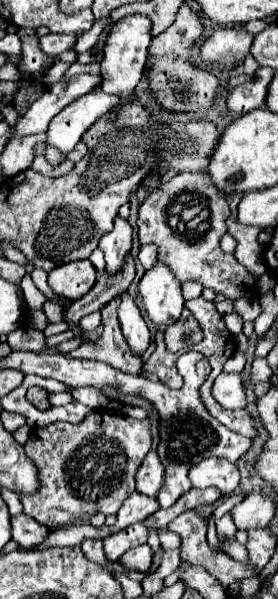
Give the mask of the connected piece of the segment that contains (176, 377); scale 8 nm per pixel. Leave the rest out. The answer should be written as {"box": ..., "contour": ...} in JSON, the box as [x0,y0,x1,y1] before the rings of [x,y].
{"box":[144,330,182,388],"contour":[[[162,330],[156,332],[156,350],[152,352],[152,356],[148,358],[144,368],[150,374],[156,374],[162,384],[166,384],[170,388],[180,388],[182,376],[176,370],[176,360],[178,360],[178,354],[168,352],[168,348],[164,346],[164,332]]]}

